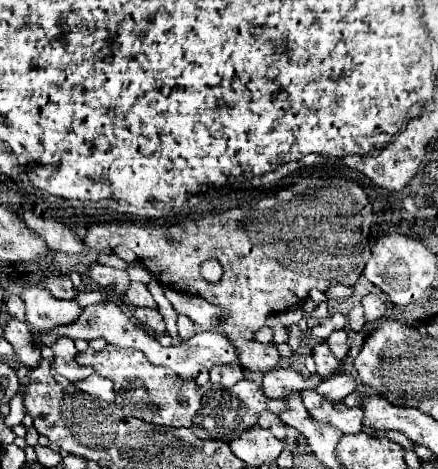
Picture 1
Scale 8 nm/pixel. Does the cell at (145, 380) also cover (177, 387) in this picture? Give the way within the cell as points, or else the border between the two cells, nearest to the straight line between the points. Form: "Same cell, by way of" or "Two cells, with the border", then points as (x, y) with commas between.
Same cell, by way of (161, 387)

